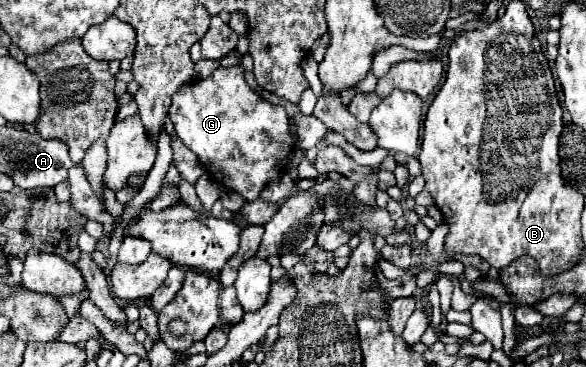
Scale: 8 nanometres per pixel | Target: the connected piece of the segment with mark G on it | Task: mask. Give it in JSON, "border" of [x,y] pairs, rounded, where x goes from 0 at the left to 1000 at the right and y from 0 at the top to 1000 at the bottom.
{"border":[[[413,177],[372,183],[355,215],[334,215],[317,237],[311,237],[294,264],[294,292],[287,313],[290,330],[297,335],[307,384],[338,422],[341,444],[369,482],[369,493],[379,499],[382,510],[399,515],[420,548],[437,548],[447,515],[485,471],[488,455],[485,428],[495,428],[502,401],[488,297],[481,286],[468,286],[454,275],[444,253],[430,248],[416,215]]]}

